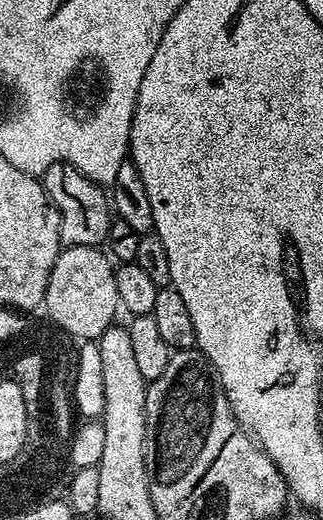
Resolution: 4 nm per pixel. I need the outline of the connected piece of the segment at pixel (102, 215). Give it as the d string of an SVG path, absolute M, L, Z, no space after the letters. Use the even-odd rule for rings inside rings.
M58 161L50 165L41 175L43 189L47 198L59 209L59 240L64 246L93 245L102 246L112 232L113 209L109 204L108 194L104 186L96 185L77 167ZM103 241L103 242L102 242Z

